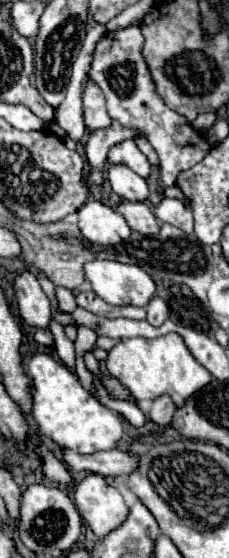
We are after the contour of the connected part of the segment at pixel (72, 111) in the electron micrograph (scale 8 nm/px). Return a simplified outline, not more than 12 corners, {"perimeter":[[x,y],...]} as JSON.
{"perimeter":[[106,27],[88,31],[56,121],[74,141],[86,133],[82,85]]}

